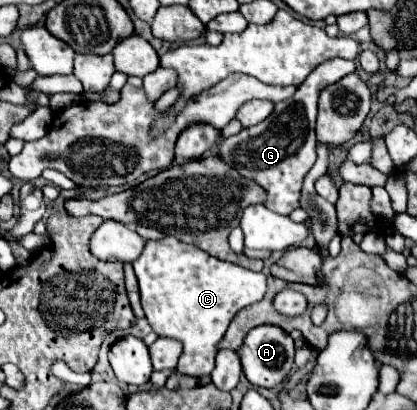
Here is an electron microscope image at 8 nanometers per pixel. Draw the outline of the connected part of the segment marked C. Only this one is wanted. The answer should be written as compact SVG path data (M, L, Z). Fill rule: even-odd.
M176 237L146 241L142 255L132 265L140 285L144 317L158 337L170 337L182 343L184 351L176 369L196 379L212 373L218 343L222 341L234 315L260 301L266 293L264 273L206 255L202 249L186 245Z

